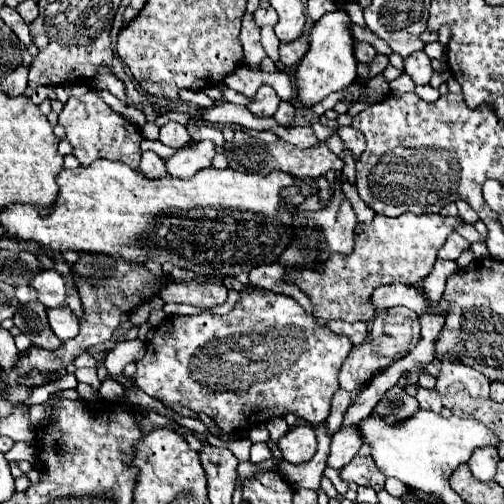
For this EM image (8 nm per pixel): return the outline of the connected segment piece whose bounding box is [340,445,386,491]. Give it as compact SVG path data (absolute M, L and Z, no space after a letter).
M364 445L360 449L360 453L350 461L350 465L346 465L340 471L340 477L346 483L372 487L376 491L384 489L384 479L386 479L386 477L382 477L382 473L378 473L378 469L370 457L370 449L366 449Z

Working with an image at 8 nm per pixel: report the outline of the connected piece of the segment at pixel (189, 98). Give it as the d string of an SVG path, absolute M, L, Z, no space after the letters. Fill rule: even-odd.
M182 89L179 93L179 97L181 101L190 103L190 105L198 106L200 108L207 108L215 104L215 102L201 90L192 91Z

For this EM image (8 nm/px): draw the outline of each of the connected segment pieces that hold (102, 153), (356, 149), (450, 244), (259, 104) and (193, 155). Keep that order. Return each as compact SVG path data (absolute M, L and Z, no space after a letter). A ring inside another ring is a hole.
M88 91L82 97L70 97L60 113L60 125L66 129L66 137L74 145L74 157L80 161L80 167L88 167L96 159L122 161L130 169L138 169L140 163L140 129L138 125L124 119L120 113L114 113L94 91Z
M340 127L340 129L338 129L338 135L342 137L344 145L350 149L352 157L354 157L354 159L360 159L362 151L364 151L364 147L366 147L366 141L364 141L362 133L358 133L354 127Z
M454 231L454 233L450 233L450 235L448 235L448 239L446 239L444 247L440 249L438 257L440 257L440 259L450 259L450 261L456 261L456 259L458 259L458 257L466 251L466 249L470 249L470 243Z
M260 87L258 93L254 95L254 101L248 105L250 113L256 117L272 117L278 109L280 97L272 87Z
M200 141L200 143L188 145L184 149L178 149L172 157L164 159L164 163L166 163L168 175L178 177L178 179L188 179L194 173L198 173L198 169L210 167L214 155L216 155L214 143L212 141Z

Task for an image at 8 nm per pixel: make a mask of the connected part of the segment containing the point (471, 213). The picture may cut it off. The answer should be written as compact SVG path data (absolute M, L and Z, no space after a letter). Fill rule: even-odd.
M458 201L456 205L458 205L458 211L460 211L460 217L462 217L466 223L474 225L474 223L478 221L478 215L476 215L476 211L474 211L470 205L466 205L464 201Z

